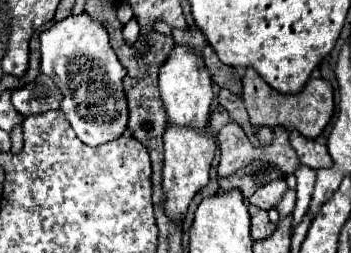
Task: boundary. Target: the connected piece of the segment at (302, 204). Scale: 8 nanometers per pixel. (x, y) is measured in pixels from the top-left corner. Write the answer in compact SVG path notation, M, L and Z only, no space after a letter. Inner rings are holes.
M301 166L297 172L297 204L295 204L295 210L293 210L293 218L295 218L295 224L293 228L301 222L301 218L305 216L307 208L309 208L309 200L313 196L313 188L315 188L315 172L307 166Z

